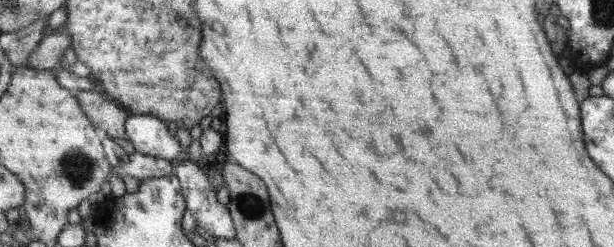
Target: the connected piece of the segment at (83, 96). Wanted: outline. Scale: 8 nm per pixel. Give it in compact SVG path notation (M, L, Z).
M95 91L75 92L74 96L82 103L83 111L91 119L101 134L108 134L116 139L127 139L126 123L131 112L114 103L104 94Z

